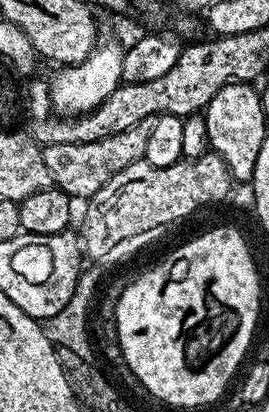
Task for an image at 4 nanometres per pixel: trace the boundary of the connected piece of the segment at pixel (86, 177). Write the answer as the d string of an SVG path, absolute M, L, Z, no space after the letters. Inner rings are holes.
M156 116L143 118L139 126L131 126L131 130L123 130L123 134L115 134L111 138L103 138L99 142L83 142L82 144L47 144L41 149L43 162L47 170L51 170L54 185L62 188L70 198L81 202L88 201L95 195L119 170L127 170L137 160L145 159L147 137L157 121ZM78 196L78 197L77 197Z

